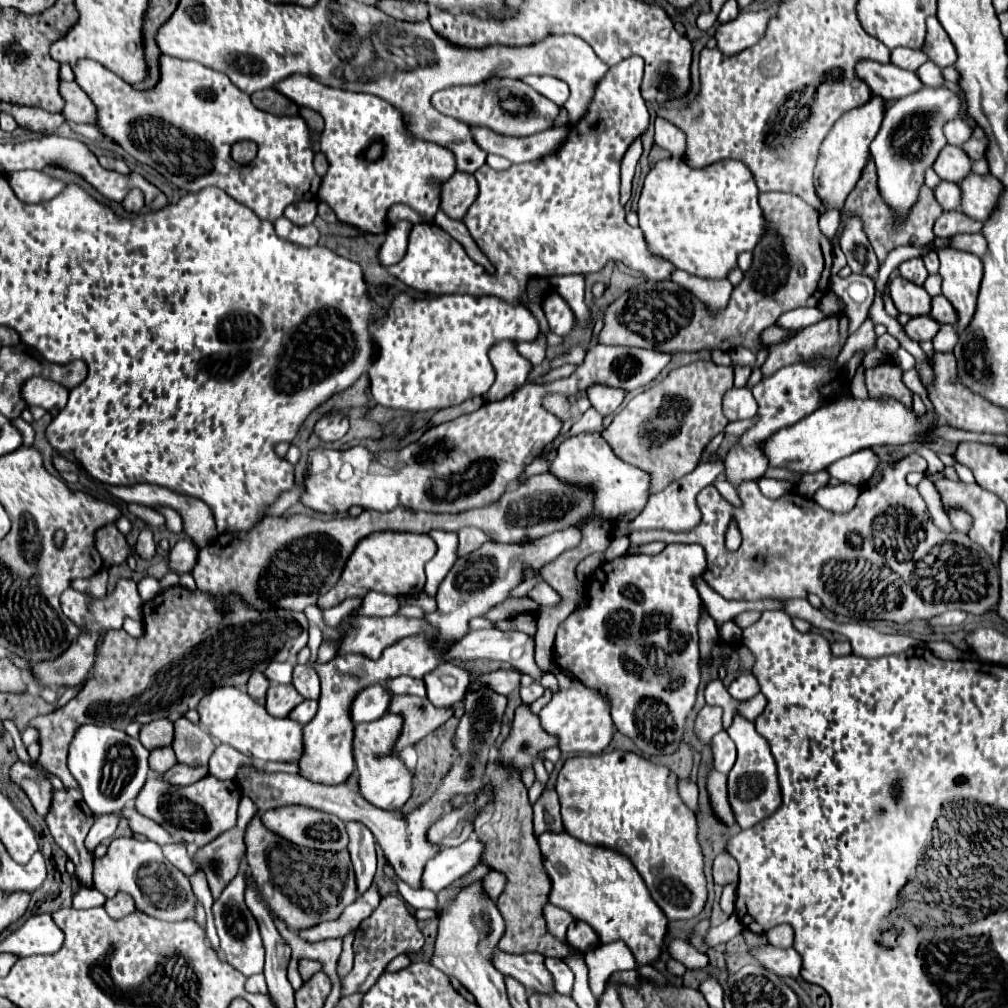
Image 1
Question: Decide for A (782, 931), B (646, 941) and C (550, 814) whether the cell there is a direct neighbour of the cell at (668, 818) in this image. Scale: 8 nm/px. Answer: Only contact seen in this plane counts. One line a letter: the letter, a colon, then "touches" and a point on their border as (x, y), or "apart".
A: apart
B: touches (628, 860)
C: touches (559, 808)

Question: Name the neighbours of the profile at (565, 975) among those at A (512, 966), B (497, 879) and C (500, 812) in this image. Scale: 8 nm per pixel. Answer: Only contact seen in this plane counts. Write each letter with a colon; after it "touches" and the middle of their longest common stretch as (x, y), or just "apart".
A: touches (550, 975)
B: apart
C: touches (556, 958)

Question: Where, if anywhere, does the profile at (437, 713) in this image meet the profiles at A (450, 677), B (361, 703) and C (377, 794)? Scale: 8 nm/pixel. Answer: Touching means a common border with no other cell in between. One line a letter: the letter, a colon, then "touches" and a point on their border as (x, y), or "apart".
A: touches (438, 706)
B: touches (387, 703)
C: touches (399, 731)

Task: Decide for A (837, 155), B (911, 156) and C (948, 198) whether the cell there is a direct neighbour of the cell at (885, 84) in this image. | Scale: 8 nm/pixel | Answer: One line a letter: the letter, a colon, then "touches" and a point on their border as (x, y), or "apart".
A: touches (879, 96)
B: touches (907, 94)
C: apart

